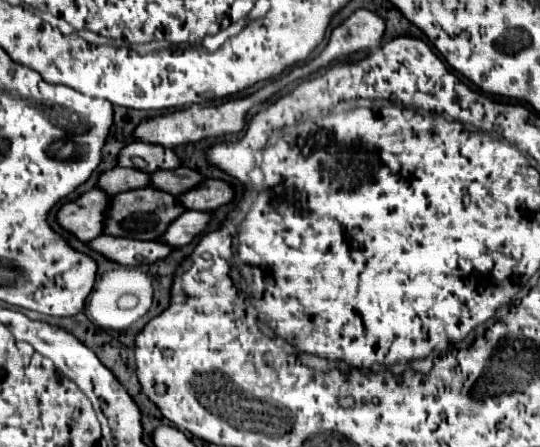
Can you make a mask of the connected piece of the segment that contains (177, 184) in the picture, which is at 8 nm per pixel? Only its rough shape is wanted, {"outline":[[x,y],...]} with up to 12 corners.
{"outline":[[192,168],[158,170],[150,186],[180,196],[204,178]]}

